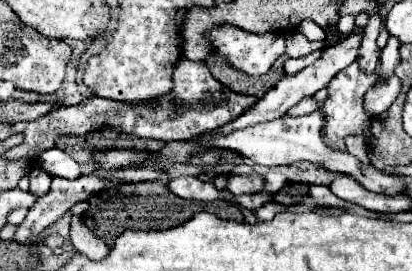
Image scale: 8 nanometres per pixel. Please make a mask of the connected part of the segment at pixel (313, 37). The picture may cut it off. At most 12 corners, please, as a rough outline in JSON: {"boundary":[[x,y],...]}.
{"boundary":[[311,19],[297,28],[311,42],[324,41],[326,32]]}

